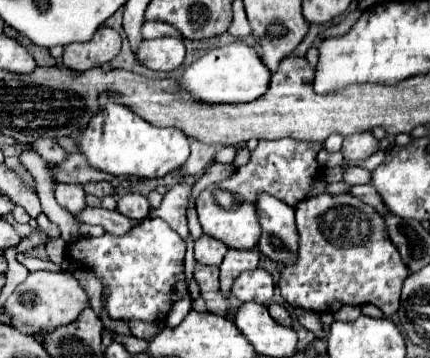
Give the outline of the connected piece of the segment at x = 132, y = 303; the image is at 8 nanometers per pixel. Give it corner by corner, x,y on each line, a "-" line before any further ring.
147,217
141,225
133,227
127,235
115,237
111,233
105,233
101,237
81,237
73,243
69,243
67,253
71,261
85,265
89,271
95,273
95,277
101,281
105,295
103,303
111,319
123,319
123,321
163,321
175,301
179,301
187,293
187,283
181,273
183,257
185,257
185,243
181,237
159,217

